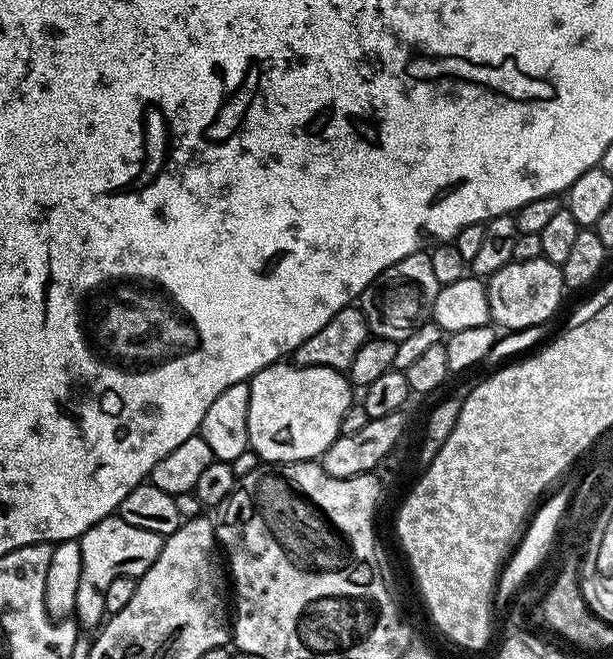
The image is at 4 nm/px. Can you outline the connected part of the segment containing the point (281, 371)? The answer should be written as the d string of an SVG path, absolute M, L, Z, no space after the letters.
M274 362L268 368L261 368L256 375L250 380L250 410L248 411L248 446L251 451L256 452L261 461L269 464L285 464L286 462L294 462L295 460L316 460L323 456L324 452L336 437L340 435L340 427L342 426L342 414L346 414L346 410L354 402L353 385L350 383L349 377L343 371L335 368L327 368L326 366L306 366L299 368L297 364L291 362Z

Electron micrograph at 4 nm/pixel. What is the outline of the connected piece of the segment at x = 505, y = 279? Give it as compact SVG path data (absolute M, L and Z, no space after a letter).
M543 258L530 262L518 262L513 259L506 266L502 266L502 270L487 277L486 285L491 319L501 329L504 327L504 330L548 324L566 295L560 265Z

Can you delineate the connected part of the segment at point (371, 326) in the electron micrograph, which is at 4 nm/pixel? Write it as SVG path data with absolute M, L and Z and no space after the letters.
M417 250L394 262L394 266L386 269L377 280L371 281L358 297L358 306L364 312L369 333L381 340L399 342L406 338L418 325L431 317L440 288L438 278L434 278L434 270L430 267L427 251Z

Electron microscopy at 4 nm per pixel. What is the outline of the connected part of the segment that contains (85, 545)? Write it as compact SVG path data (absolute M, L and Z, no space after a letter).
M119 514L107 516L100 520L90 530L79 537L80 544L80 577L76 580L76 613L75 619L79 627L96 630L105 619L104 599L106 586L114 582L114 578L143 576L150 566L154 566L154 558L162 550L165 537L153 534L150 530L142 530L138 526L130 526Z

